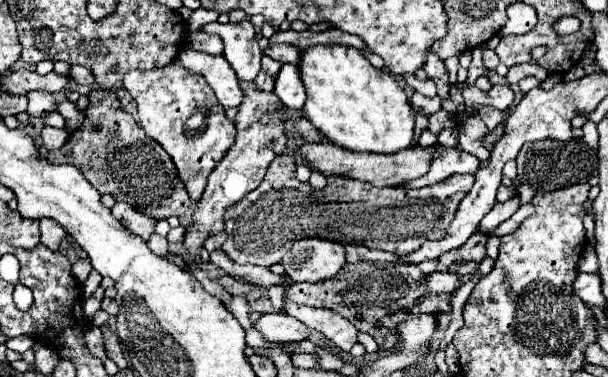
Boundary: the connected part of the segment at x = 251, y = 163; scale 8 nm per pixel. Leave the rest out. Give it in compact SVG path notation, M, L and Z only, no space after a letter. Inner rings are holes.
M241 82L241 88L245 92L245 98L239 106L237 116L235 116L235 128L237 128L237 132L243 132L243 134L237 134L237 138L235 138L233 146L229 148L229 152L225 154L225 158L209 174L207 188L205 188L201 200L197 202L197 208L193 212L193 222L187 226L185 240L183 240L183 248L185 248L189 262L195 262L199 258L203 242L209 236L225 230L227 208L235 206L239 200L245 198L245 194L255 190L261 184L273 158L287 150L289 138L283 130L283 124L287 120L287 116L285 116L287 110L285 110L283 102L277 98L275 92L257 90L253 82Z

